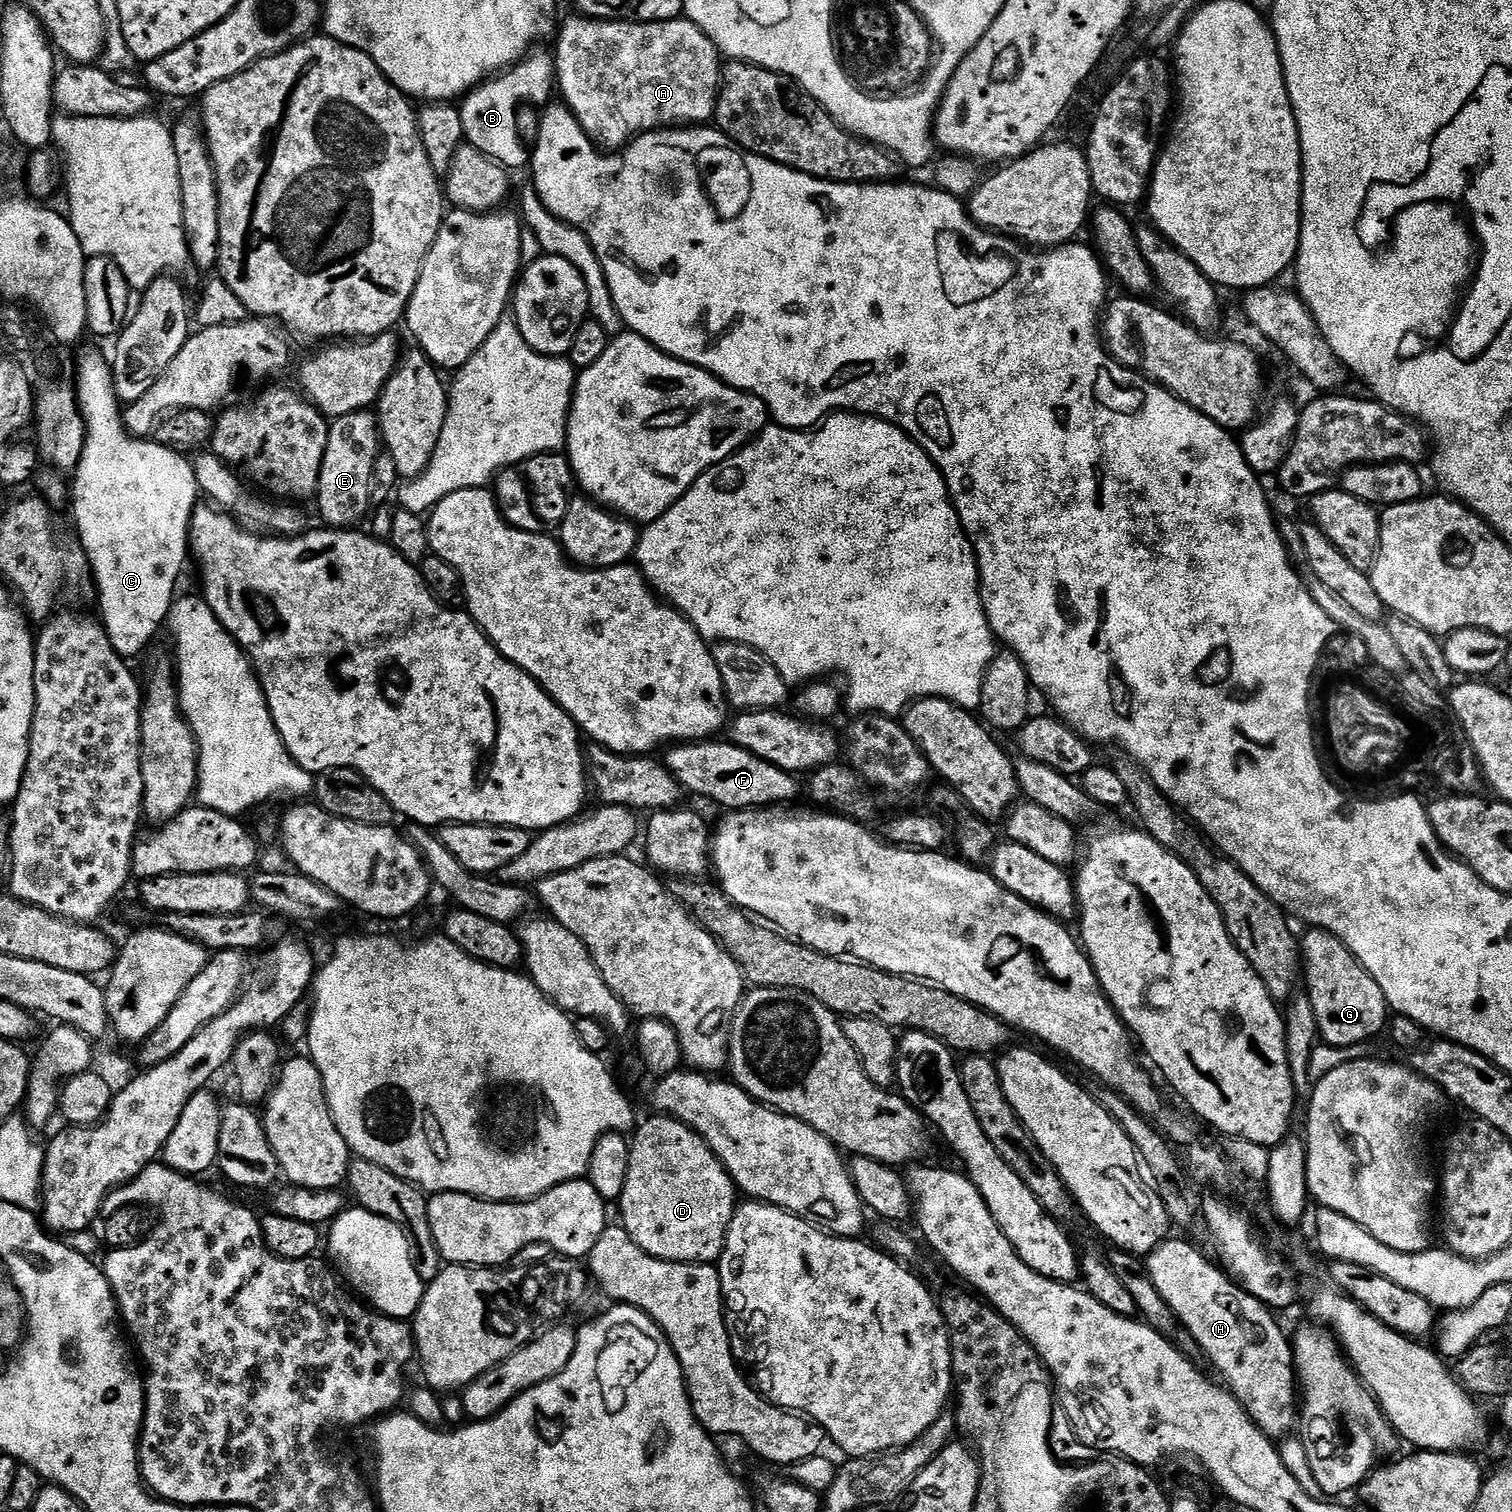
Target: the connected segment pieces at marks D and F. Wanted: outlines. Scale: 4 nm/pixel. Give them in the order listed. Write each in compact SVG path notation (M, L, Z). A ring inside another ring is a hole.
M652 1114L642 1124L635 1129L630 1140L630 1166L626 1186L618 1201L620 1216L624 1219L621 1220L622 1226L639 1248L659 1260L669 1260L675 1264L712 1264L719 1261L730 1222L738 1207L738 1189L732 1175L725 1170L708 1143L682 1121L672 1116Z
M704 739L699 742L673 743L665 756L662 756L662 763L668 773L680 783L681 789L693 792L696 796L705 796L716 804L721 804L724 810L743 810L746 808L771 808L773 806L788 806L793 802L796 795L801 795L802 788L796 785L797 777L791 772L782 770L754 754L750 750L740 748L734 743L725 742L719 744L719 739Z

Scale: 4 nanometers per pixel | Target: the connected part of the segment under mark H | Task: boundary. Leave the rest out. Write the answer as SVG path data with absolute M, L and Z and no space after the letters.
M1169 1238L1148 1253L1146 1271L1158 1294L1162 1294L1182 1328L1192 1335L1193 1342L1208 1355L1209 1362L1220 1371L1219 1379L1226 1385L1232 1397L1260 1427L1262 1434L1273 1442L1283 1441L1292 1432L1291 1428L1295 1424L1297 1427L1298 1424L1298 1384L1289 1333L1284 1333L1272 1321L1273 1313L1267 1304L1254 1298L1243 1288L1234 1286L1232 1277L1209 1260L1194 1245L1187 1244L1184 1240Z

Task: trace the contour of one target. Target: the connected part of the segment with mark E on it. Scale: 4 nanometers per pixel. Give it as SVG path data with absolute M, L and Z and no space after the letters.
M361 410L346 414L335 421L334 430L329 431L326 454L316 487L314 505L329 528L351 529L365 519L370 512L370 474L374 470L376 457L382 451L382 437L378 431L376 417L371 411Z

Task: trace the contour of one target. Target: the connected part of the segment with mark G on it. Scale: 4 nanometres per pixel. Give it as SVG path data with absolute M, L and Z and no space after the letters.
M1309 927L1304 940L1299 941L1298 956L1302 961L1302 984L1306 989L1306 995L1310 1006L1314 1008L1314 1018L1318 1022L1318 1036L1332 1048L1352 1048L1355 1044L1364 1044L1372 1040L1376 1035L1385 1031L1390 1020L1390 1009L1386 998L1382 994L1382 986L1370 978L1368 971L1350 954L1350 950L1334 934L1330 934L1321 928Z

